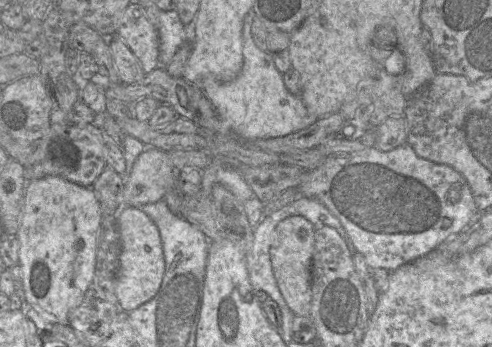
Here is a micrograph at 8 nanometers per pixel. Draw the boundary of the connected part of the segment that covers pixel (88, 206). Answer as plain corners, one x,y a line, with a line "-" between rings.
56,175
26,184
21,223
16,234
24,294
31,306
37,305
51,313
58,323
68,324
70,312
92,285
102,216
91,187

